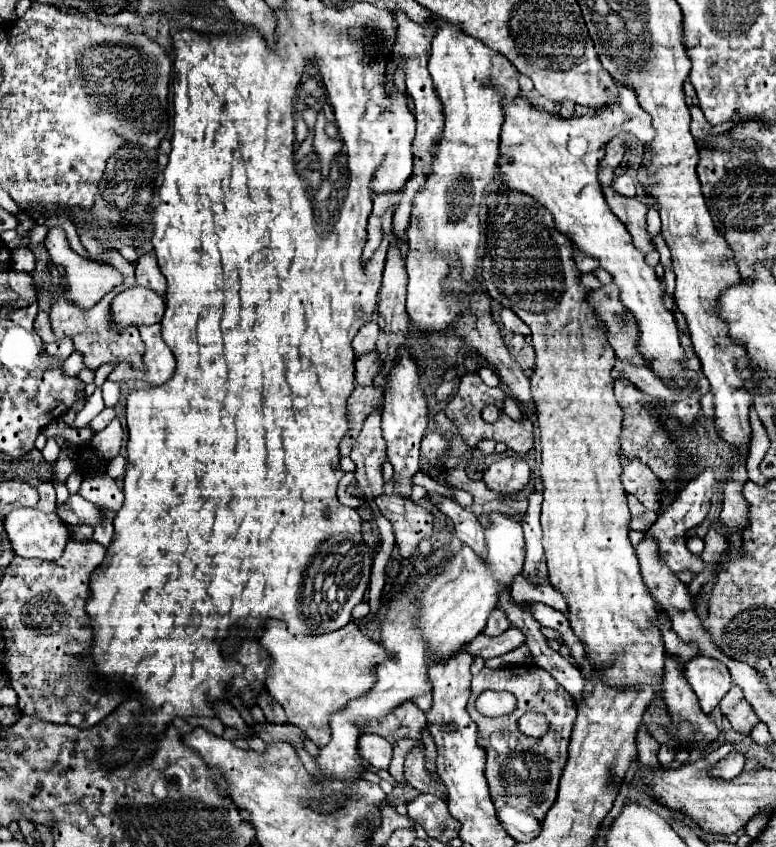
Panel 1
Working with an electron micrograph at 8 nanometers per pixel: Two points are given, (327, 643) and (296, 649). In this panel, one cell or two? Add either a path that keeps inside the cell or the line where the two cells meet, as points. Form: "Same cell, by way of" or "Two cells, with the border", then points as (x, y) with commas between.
Same cell, by way of (311, 645)

